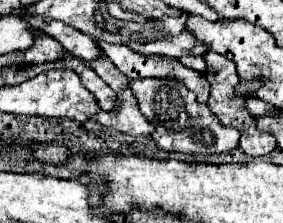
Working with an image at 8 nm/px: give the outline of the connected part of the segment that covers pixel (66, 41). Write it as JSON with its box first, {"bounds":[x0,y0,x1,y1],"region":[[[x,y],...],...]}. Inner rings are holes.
{"bounds":[42,23,102,63],"region":[[[44,23],[42,31],[50,37],[54,37],[66,51],[70,51],[74,57],[84,59],[86,63],[92,63],[102,57],[102,49],[96,45],[94,39],[82,35],[80,31],[74,31],[74,27],[66,27],[64,23]]]}

